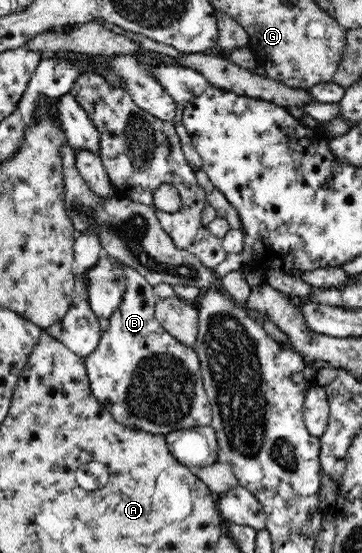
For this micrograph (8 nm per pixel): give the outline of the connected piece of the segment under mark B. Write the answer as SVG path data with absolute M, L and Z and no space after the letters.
M125 266L125 274L127 274L127 290L124 301L109 319L111 325L102 332L100 345L94 353L84 359L92 394L111 414L114 421L153 435L159 433L164 436L178 429L211 426L212 410L204 388L198 354L194 349L187 348L175 340L159 324L155 316L159 300L154 287L131 267Z

